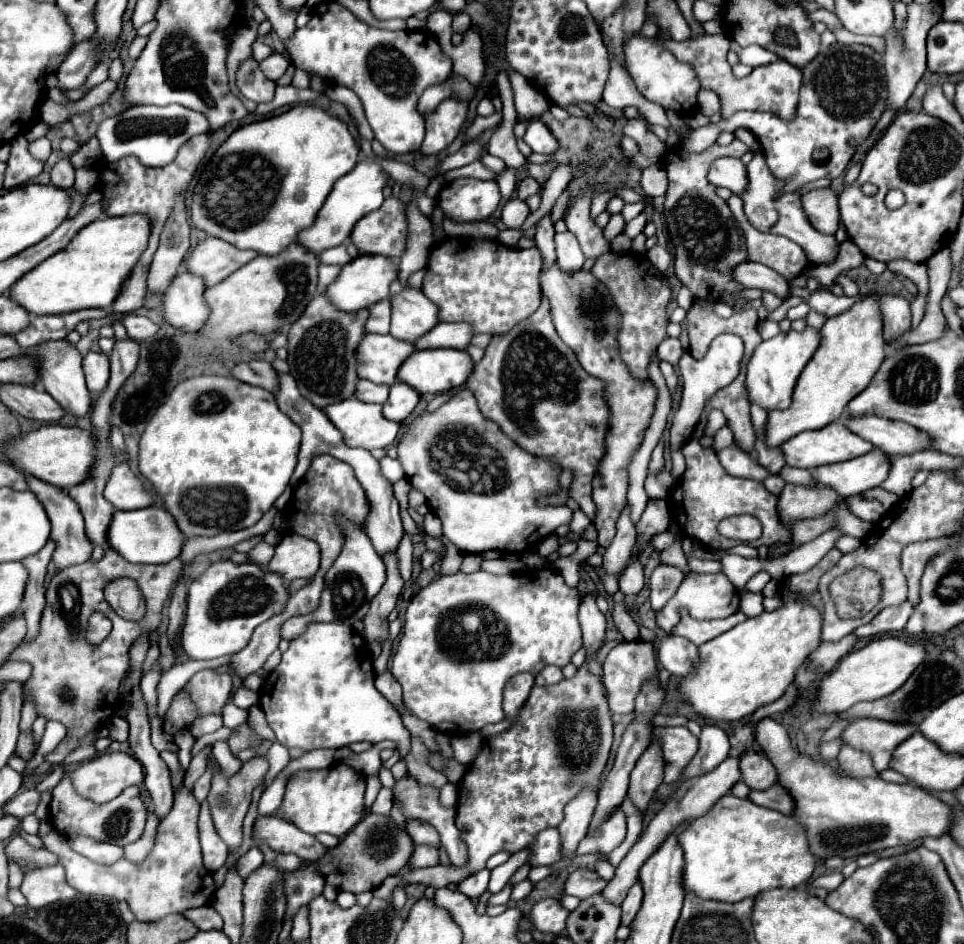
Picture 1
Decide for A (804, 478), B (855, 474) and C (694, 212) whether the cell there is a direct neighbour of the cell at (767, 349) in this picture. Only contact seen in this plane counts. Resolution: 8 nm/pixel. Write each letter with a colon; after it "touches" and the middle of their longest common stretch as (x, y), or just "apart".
A: apart
B: apart
C: touches (754, 350)

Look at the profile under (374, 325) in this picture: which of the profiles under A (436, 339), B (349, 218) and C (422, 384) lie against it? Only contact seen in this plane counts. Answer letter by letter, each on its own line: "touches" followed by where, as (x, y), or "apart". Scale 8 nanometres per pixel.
A: apart
B: apart
C: apart

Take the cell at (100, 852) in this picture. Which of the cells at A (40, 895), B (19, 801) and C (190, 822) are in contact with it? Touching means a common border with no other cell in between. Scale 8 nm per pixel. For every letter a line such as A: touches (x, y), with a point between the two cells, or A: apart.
A: apart
B: apart
C: touches (89, 858)

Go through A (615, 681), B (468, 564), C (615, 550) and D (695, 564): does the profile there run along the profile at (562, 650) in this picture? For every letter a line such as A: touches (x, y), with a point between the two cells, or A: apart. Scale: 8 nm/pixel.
A: apart
B: touches (469, 572)
C: apart
D: apart

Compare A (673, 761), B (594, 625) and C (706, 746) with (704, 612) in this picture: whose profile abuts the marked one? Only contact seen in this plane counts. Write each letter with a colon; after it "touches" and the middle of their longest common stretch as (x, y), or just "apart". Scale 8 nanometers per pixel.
A: apart
B: apart
C: apart

